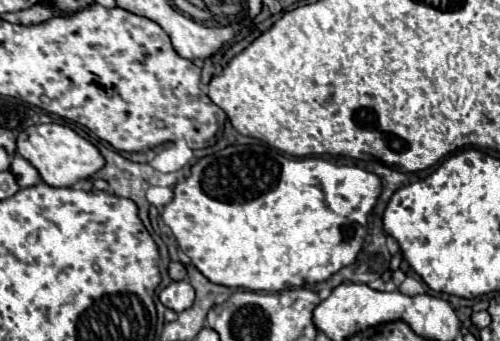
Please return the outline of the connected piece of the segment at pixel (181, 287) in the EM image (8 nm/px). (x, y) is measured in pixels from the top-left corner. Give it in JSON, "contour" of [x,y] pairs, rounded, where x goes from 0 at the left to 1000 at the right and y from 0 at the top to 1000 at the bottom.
{"contour":[[[344,824],[332,848],[320,859],[320,883],[328,900],[344,906],[348,918],[364,918],[384,900],[388,889],[388,848],[376,824]]]}

